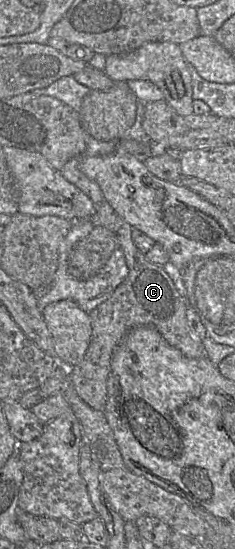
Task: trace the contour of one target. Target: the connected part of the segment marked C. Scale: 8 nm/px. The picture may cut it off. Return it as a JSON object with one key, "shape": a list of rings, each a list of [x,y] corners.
{"shape":[[[105,200],[97,205],[91,221],[94,226],[101,225],[115,234],[129,270],[126,279],[112,295],[89,313],[92,327],[90,343],[82,361],[71,368],[71,382],[80,399],[92,409],[104,411],[112,355],[132,329],[140,326],[155,328],[172,347],[187,358],[206,357],[206,351],[203,342],[190,333],[185,298],[179,293],[174,280],[164,267],[150,263],[135,246],[131,237],[132,226]]]}

